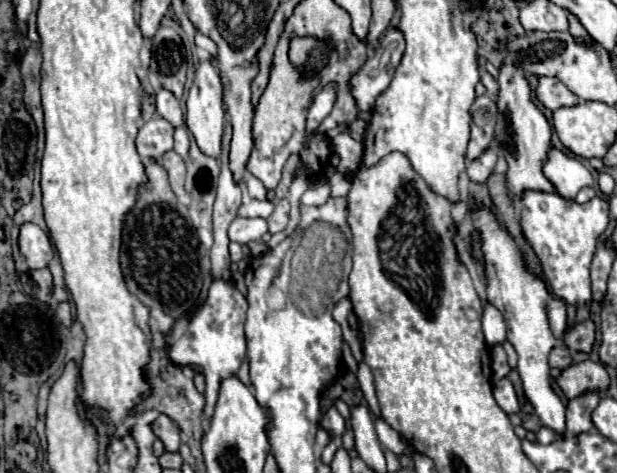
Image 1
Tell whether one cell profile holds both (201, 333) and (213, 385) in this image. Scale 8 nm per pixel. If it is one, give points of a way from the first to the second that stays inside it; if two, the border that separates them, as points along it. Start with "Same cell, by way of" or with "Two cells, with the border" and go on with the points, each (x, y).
Same cell, by way of (213, 359)

